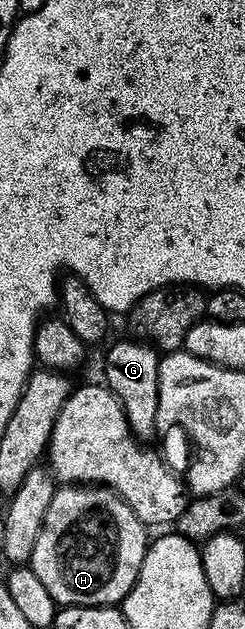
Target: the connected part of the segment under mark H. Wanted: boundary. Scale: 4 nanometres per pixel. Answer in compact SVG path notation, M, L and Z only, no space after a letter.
M63 484L49 500L45 520L41 524L41 536L33 544L33 556L29 563L37 572L41 584L49 588L49 596L60 606L115 606L122 603L139 575L143 558L149 545L148 527L125 504L125 500L112 487L98 484Z

